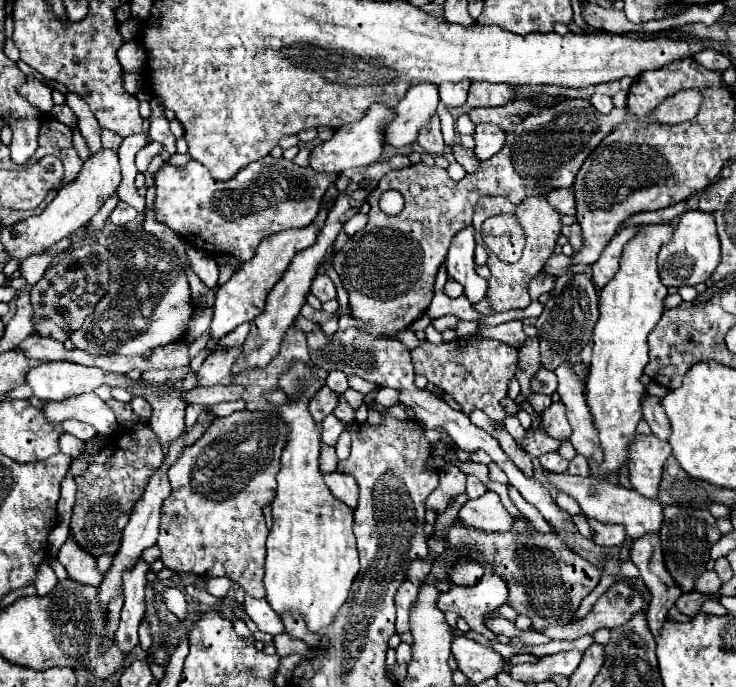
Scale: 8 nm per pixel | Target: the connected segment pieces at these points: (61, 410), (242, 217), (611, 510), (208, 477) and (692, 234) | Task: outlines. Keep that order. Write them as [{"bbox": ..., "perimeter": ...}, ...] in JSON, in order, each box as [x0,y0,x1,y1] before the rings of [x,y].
[{"bbox":[44,392,116,436],"perimeter":[[[94,392],[78,394],[78,398],[68,398],[66,402],[48,402],[44,406],[44,414],[48,422],[58,422],[58,424],[68,418],[86,422],[94,426],[100,436],[108,436],[116,428],[116,414]]]},{"bbox":[156,156,338,260],"perimeter":[[[266,156],[260,158],[256,162],[252,162],[250,166],[242,168],[234,180],[230,182],[216,182],[214,178],[210,178],[210,172],[206,170],[204,164],[190,160],[186,166],[162,166],[156,174],[156,216],[158,222],[164,222],[166,226],[170,226],[174,232],[178,232],[188,244],[198,246],[202,250],[206,250],[208,254],[232,254],[240,260],[250,260],[256,254],[258,244],[282,230],[290,230],[290,228],[306,228],[308,224],[312,224],[312,220],[318,214],[320,208],[320,200],[324,196],[324,192],[328,190],[330,184],[336,184],[338,174],[322,174],[316,172],[306,166],[298,166],[292,160],[282,158],[274,158],[274,156]]]},{"bbox":[548,474,664,540],"perimeter":[[[548,474],[550,484],[554,484],[558,490],[570,494],[572,498],[578,500],[582,514],[586,514],[588,518],[596,518],[600,522],[606,524],[622,524],[626,526],[626,532],[632,540],[642,538],[644,534],[652,534],[658,532],[664,520],[664,504],[658,500],[650,500],[640,496],[636,490],[624,488],[624,486],[616,486],[610,482],[590,482],[590,478],[582,478],[582,476],[570,476],[570,474]]]},{"bbox":[156,412,286,598],"perimeter":[[[234,412],[232,416],[218,418],[210,430],[202,434],[192,446],[186,446],[176,464],[168,468],[172,484],[170,496],[162,504],[160,536],[156,546],[160,548],[166,568],[178,574],[194,574],[204,578],[228,576],[240,584],[250,596],[264,598],[262,574],[266,556],[268,526],[264,522],[262,508],[276,496],[276,474],[280,466],[282,446],[286,444],[286,426],[274,418],[274,414],[258,412]]]},{"bbox":[658,210,720,288],"perimeter":[[[688,210],[680,216],[672,240],[664,244],[658,254],[658,270],[662,284],[666,288],[696,286],[700,282],[706,282],[712,276],[718,262],[720,262],[720,242],[714,226],[714,216],[700,210]]]}]

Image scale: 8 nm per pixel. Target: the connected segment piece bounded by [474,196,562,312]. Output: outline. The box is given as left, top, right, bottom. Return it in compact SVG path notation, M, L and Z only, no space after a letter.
M534 196L534 198L526 198L520 204L512 204L506 198L482 198L482 202L478 204L476 212L474 212L474 236L476 242L482 244L482 236L480 236L480 228L482 228L482 220L494 216L494 214L512 214L518 218L518 224L522 226L522 230L526 232L526 246L524 246L524 254L516 264L506 264L498 258L488 258L488 266L490 266L490 280L488 280L488 298L494 306L494 310L504 312L504 310L514 310L514 308L526 308L530 304L530 296L528 296L528 284L534 276L538 276L546 264L546 260L550 258L556 240L560 236L560 214L548 206L546 196Z

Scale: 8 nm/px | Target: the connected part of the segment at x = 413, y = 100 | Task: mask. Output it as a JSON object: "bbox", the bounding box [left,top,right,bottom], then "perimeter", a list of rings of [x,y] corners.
{"bbox":[386,82,438,146],"perimeter":[[[424,82],[412,86],[394,108],[396,120],[386,128],[386,144],[406,146],[416,142],[422,128],[426,128],[436,114],[438,86]]]}

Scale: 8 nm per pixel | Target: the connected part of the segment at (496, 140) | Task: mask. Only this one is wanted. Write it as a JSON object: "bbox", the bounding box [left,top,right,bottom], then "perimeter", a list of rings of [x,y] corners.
{"bbox":[474,124,504,160],"perimeter":[[[478,124],[474,132],[474,154],[480,154],[480,160],[492,158],[502,146],[504,146],[504,134],[498,130],[498,126],[488,126],[488,124]]]}

